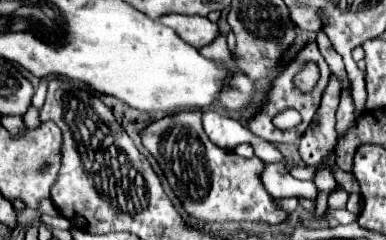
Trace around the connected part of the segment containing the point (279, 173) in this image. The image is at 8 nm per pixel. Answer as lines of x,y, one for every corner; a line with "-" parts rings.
270,162
264,164
264,170
260,174
260,180
266,188
266,192
274,198
288,198
288,196
296,196
296,198
308,198
312,202
318,200
318,188
314,182
302,182
290,176
290,172
284,170
282,162

